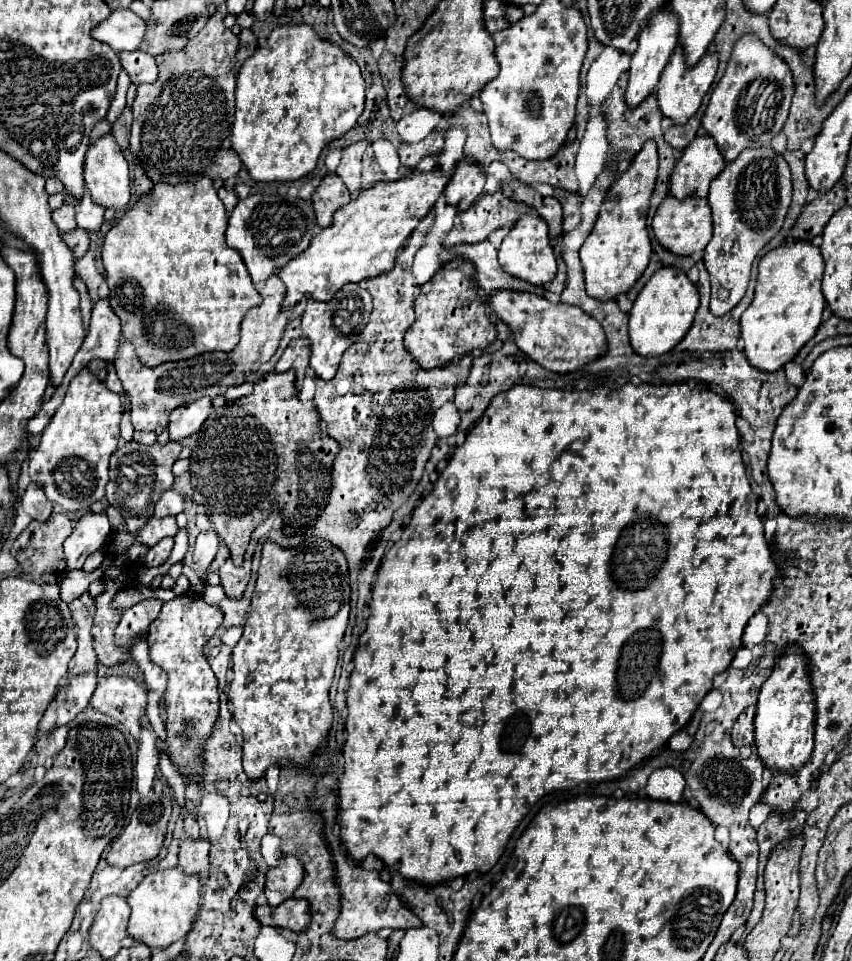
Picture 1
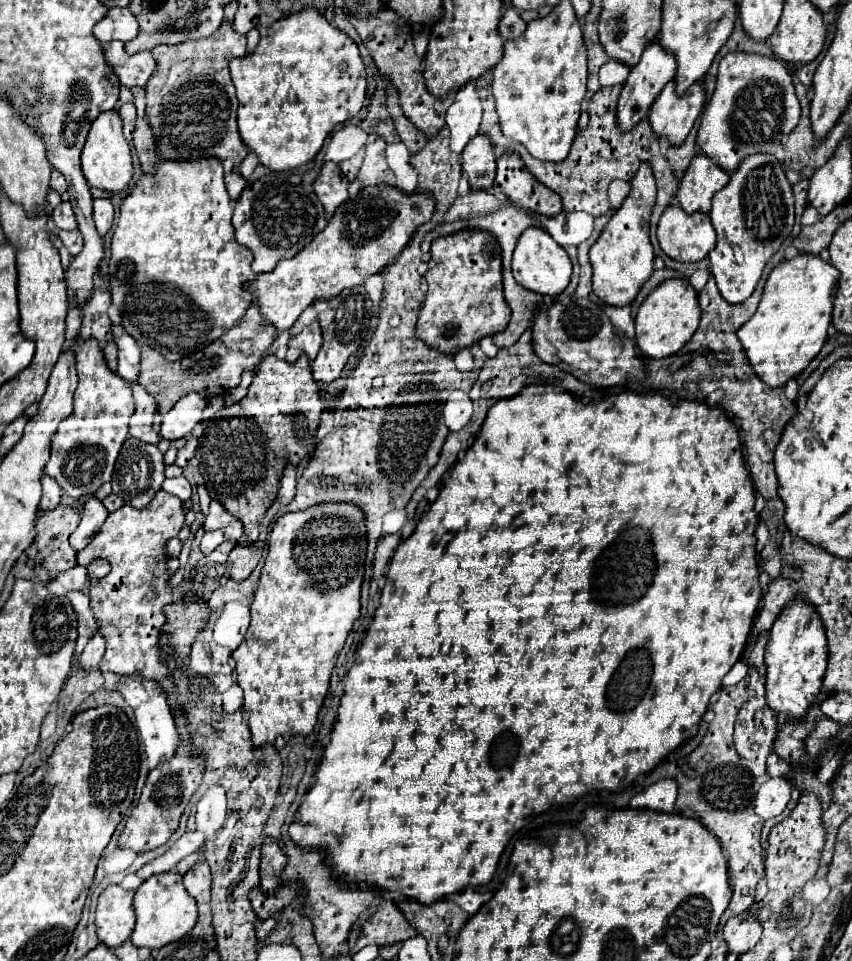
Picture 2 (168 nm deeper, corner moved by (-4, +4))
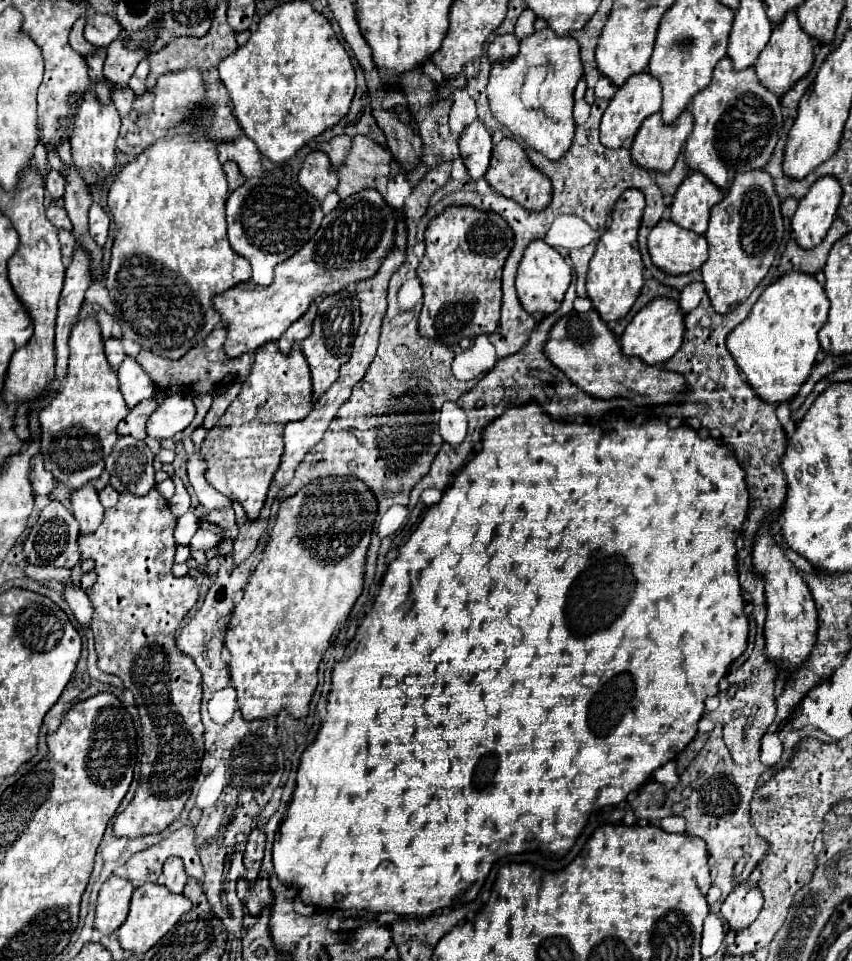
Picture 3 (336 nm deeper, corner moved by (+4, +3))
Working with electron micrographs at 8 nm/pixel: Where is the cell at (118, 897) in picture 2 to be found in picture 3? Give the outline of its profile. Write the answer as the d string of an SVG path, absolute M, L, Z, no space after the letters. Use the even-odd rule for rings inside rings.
M111 876L103 884L97 898L97 916L95 916L95 928L101 934L113 934L125 922L133 890L135 890L133 884L121 876Z

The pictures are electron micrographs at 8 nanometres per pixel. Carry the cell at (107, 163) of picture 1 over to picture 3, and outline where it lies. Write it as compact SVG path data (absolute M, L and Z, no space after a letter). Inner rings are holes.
M91 88L79 108L77 108L77 118L75 118L75 128L73 128L73 136L71 136L71 150L73 150L73 162L77 166L77 170L81 172L81 176L85 178L87 184L97 184L97 182L105 182L115 168L115 140L119 136L119 126L121 126L121 118L119 112L113 104L105 106L97 100L95 90Z

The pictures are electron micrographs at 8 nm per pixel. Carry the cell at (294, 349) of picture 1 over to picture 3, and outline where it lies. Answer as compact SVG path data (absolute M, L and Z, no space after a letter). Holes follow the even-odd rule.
M313 304L313 306L305 312L305 316L301 316L297 322L293 322L293 324L289 326L287 332L281 334L281 338L277 340L277 344L279 344L279 350L281 350L283 354L287 354L293 344L301 344L301 342L311 334L311 324L313 324L315 314L317 314L317 306Z

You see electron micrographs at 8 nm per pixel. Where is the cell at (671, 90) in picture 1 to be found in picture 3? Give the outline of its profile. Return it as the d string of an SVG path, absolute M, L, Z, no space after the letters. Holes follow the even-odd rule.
M687 110L671 126L663 124L659 114L649 116L639 128L631 146L631 158L635 166L649 172L671 172L691 130L693 116Z

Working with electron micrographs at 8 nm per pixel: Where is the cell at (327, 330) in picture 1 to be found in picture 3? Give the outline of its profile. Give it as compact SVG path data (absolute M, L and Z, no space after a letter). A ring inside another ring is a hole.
M341 290L333 296L325 296L325 300L319 304L317 318L313 322L313 332L303 340L303 354L307 358L309 370L311 370L311 392L313 400L317 400L339 376L341 364L345 364L353 352L353 336L357 334L361 322L359 312L359 300L355 294L349 294L347 290Z

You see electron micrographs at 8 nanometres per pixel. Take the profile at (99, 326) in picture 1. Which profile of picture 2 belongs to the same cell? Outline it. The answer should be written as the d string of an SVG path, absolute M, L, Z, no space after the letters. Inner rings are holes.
M119 323L111 325L111 335L117 345L117 359L119 359L119 373L125 381L135 381L139 373L139 345L137 341L123 331Z

